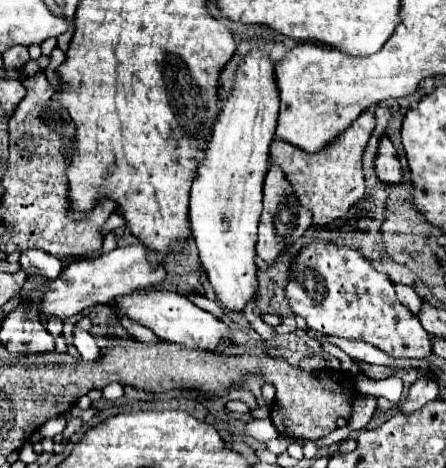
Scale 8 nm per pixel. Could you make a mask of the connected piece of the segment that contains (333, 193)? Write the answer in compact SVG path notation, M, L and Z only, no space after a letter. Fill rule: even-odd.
M364 111L338 139L334 139L324 151L314 155L298 151L298 147L274 139L270 145L270 163L280 165L282 173L294 187L294 195L302 207L312 213L312 225L328 225L348 213L348 209L364 195L364 173L362 173L362 151L374 131L374 113Z

